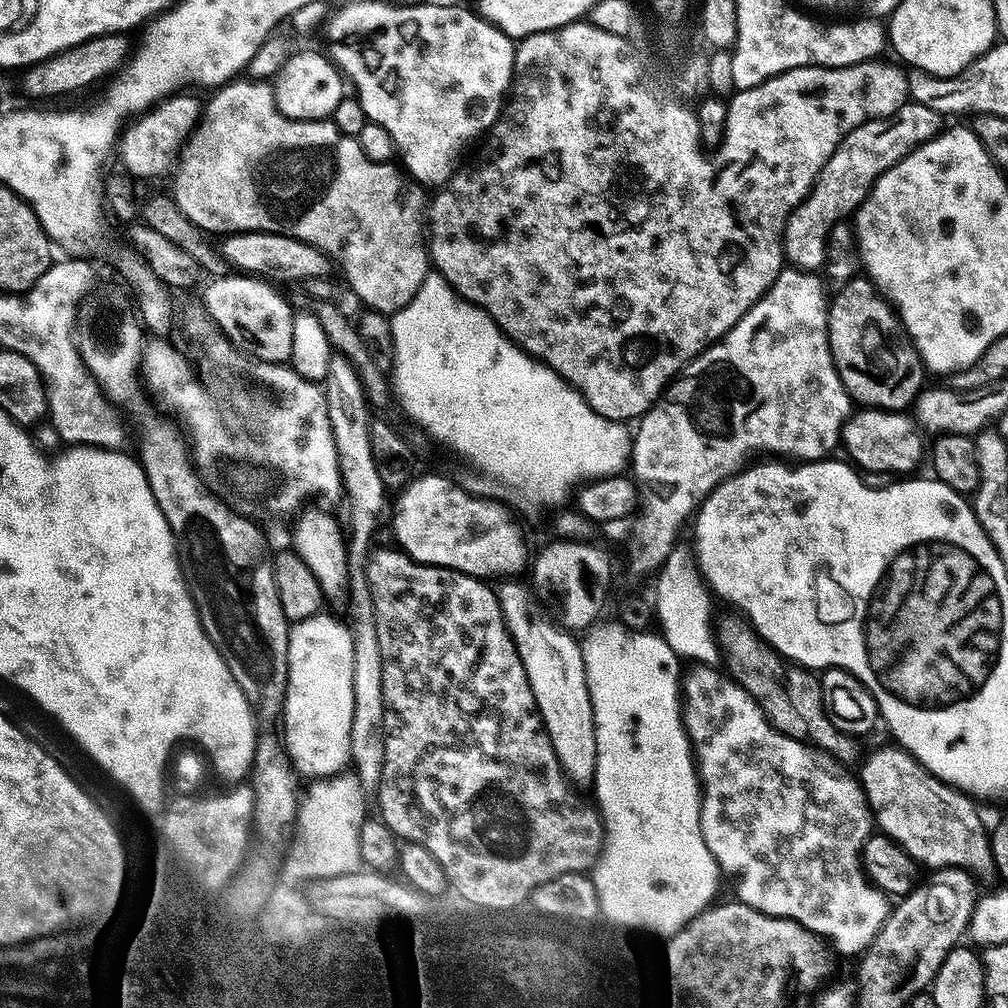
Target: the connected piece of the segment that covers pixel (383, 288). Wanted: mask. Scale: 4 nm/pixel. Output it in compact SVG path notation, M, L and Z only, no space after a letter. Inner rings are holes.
M237 78L213 91L211 93L212 101L209 104L205 103L202 108L202 115L198 126L196 126L195 131L187 139L187 143L183 146L183 151L179 154L178 163L174 168L174 175L176 177L172 180L172 190L170 190L170 196L176 202L176 204L181 208L182 214L184 214L193 223L196 223L198 227L203 228L205 232L209 234L215 234L215 232L220 232L219 234L231 234L234 232L277 232L283 236L294 236L297 240L306 242L310 246L315 248L320 248L323 252L327 253L328 256L332 257L335 261L338 261L338 268L344 271L344 276L348 279L346 282L347 287L352 289L352 291L358 294L361 305L367 306L369 309L374 309L378 312L383 312L385 314L394 314L399 308L404 308L410 302L410 298L414 298L414 294L418 294L418 286L422 286L422 282L430 274L430 248L426 243L426 196L424 200L425 189L421 185L417 184L411 176L408 175L407 171L395 168L395 163L389 162L386 164L379 164L374 162L370 158L366 158L366 154L362 150L359 139L355 136L342 136L336 125L332 123L331 119L327 120L291 120L290 117L282 115L279 110L276 109L276 99L272 94L272 84L268 82L261 82L258 80L253 80L251 78Z

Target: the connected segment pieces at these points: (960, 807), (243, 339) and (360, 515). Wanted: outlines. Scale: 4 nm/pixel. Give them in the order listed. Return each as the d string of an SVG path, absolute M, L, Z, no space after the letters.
M899 746L876 751L864 764L861 787L877 827L896 840L919 865L937 868L973 867L974 858L991 859L988 828L967 793L933 775Z
M229 274L209 279L208 282L208 285L203 285L202 307L229 342L254 359L276 364L291 361L294 308L272 289L275 287L268 280L249 274Z
M334 360L323 381L327 414L331 433L338 450L341 483L350 496L350 524L348 529L348 591L350 602L350 627L354 642L354 716L351 718L351 763L365 791L373 791L380 784L382 762L385 760L384 699L382 698L382 656L378 645L377 626L374 622L373 596L370 594L367 559L371 549L370 540L378 522L378 513L384 506L385 486L378 477L370 446L372 410L364 386L353 364Z

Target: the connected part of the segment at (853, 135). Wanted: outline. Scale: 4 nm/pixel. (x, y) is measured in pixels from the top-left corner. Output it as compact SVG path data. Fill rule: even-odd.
M909 102L886 118L871 120L850 130L850 134L846 134L844 141L838 146L838 150L834 150L834 154L826 162L826 166L822 166L808 197L788 215L788 225L784 227L783 239L787 263L801 270L823 269L828 254L828 235L831 228L855 213L863 200L868 197L868 192L874 187L878 177L886 169L894 166L903 156L910 154L920 144L939 136L942 131L940 122L942 122L942 116L939 113L927 106Z

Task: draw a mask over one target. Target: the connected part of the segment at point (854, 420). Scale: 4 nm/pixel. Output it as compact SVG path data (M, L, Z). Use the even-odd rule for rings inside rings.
M864 408L853 411L845 422L842 429L842 448L848 451L847 459L865 473L894 471L900 472L896 474L908 474L922 456L921 437L923 435L919 427L907 413Z

